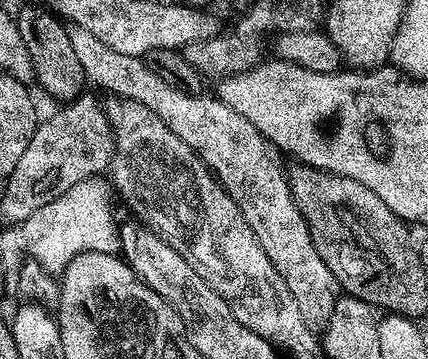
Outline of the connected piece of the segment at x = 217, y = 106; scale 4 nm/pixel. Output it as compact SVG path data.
M74 26L69 28L69 44L75 49L74 56L79 58L79 66L83 66L83 74L92 87L94 84L97 88L106 88L117 96L125 95L126 101L147 106L147 110L151 110L151 114L155 114L159 122L169 127L171 134L175 134L175 138L191 146L191 150L197 153L198 158L216 176L218 184L235 202L235 206L239 206L247 226L251 226L255 238L259 238L259 246L263 246L263 254L271 258L271 266L275 266L283 282L287 282L287 290L291 290L291 298L295 298L299 306L299 314L303 314L303 322L307 322L307 326L314 330L324 329L331 318L331 310L335 310L339 285L337 279L331 274L327 262L319 258L319 250L315 250L315 242L311 238L308 222L303 218L289 189L287 168L286 165L281 165L283 156L279 149L270 140L265 139L265 135L258 128L251 126L247 118L235 114L235 110L231 110L231 106L227 106L222 100L218 100L216 95L192 96L191 93L168 84L173 82L166 79L156 67L148 68L142 57L119 54L118 51L111 50L110 47L99 42L99 39L89 34L87 30Z

